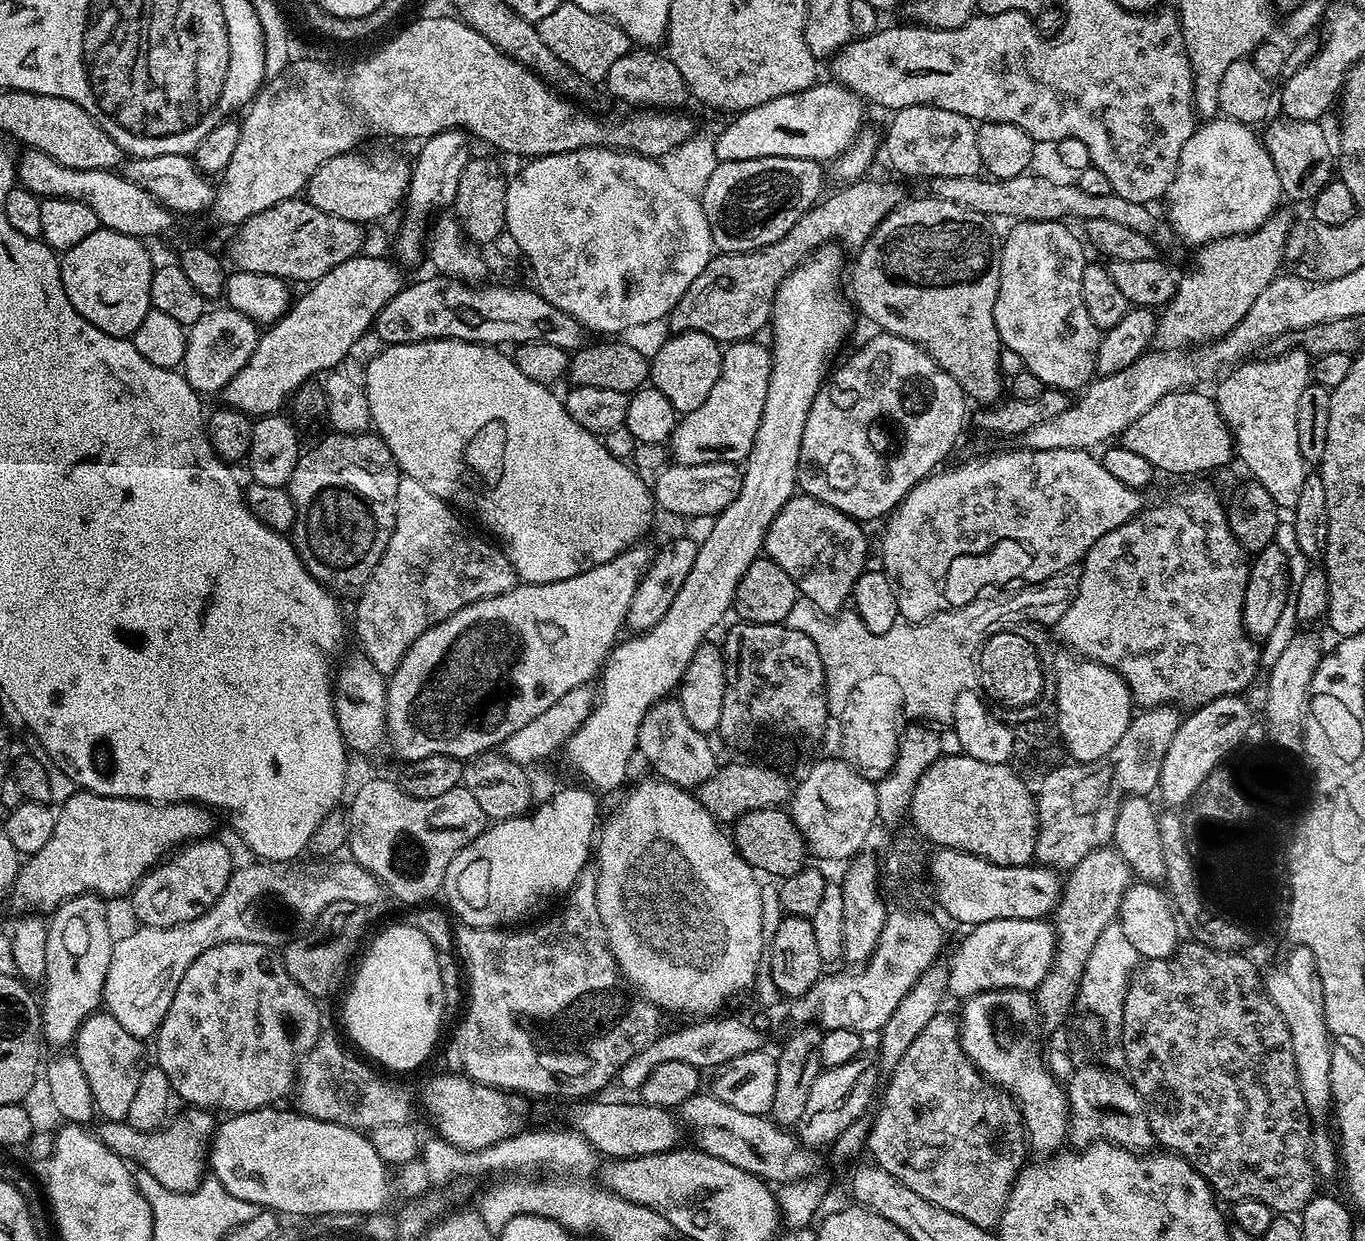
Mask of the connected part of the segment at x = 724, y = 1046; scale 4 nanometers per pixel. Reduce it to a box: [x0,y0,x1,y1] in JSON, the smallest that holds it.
[618,1014,765,1093]

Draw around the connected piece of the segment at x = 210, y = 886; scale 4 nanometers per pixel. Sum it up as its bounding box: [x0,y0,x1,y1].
[130,838,234,928]

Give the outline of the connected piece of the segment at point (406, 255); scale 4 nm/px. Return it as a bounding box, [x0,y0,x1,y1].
[394,128,470,265]

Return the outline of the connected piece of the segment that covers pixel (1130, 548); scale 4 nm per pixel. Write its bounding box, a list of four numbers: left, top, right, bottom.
[1056,484,1261,710]

